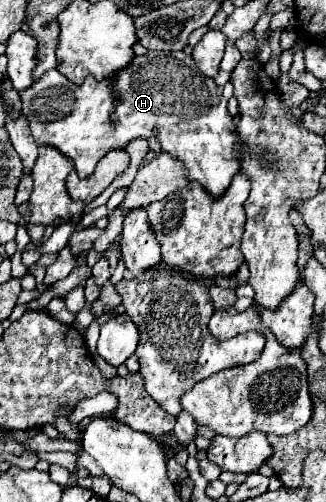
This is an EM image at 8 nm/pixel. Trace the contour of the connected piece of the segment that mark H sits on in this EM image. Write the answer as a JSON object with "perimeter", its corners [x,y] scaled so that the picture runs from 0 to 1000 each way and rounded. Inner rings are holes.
{"perimeter":[[[454,100],[442,112],[417,112],[393,135],[380,135],[368,147],[356,147],[350,159],[313,159],[301,167],[270,167],[270,159],[252,171],[221,167],[209,155],[196,155],[178,139],[141,143],[110,167],[61,183],[74,231],[86,231],[86,251],[104,271],[104,279],[129,291],[160,291],[196,311],[209,311],[227,323],[227,339],[239,351],[264,355],[288,343],[301,319],[325,311],[337,299],[380,299],[387,287],[411,275],[460,275],[479,271],[497,287],[497,299],[521,311],[546,315],[577,335],[577,359],[601,359],[620,367],[620,375],[638,378],[650,394],[675,394],[712,367],[712,355],[736,343],[736,279],[724,271],[712,231],[693,215],[693,195],[681,191],[681,175],[663,171],[650,155],[626,155],[589,112],[564,104],[491,104],[491,100]],[[356,211],[362,243],[337,243],[337,219]]]}

